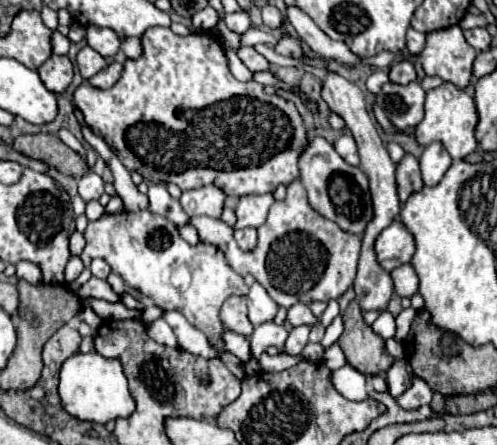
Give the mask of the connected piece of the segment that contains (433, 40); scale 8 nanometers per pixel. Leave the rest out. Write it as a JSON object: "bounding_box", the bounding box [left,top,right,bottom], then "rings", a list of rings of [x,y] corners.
{"bounding_box":[420,26,474,88],"rings":[[[450,26],[426,36],[420,64],[428,76],[440,76],[458,88],[466,88],[472,78],[474,48],[466,44],[460,26]]]}

